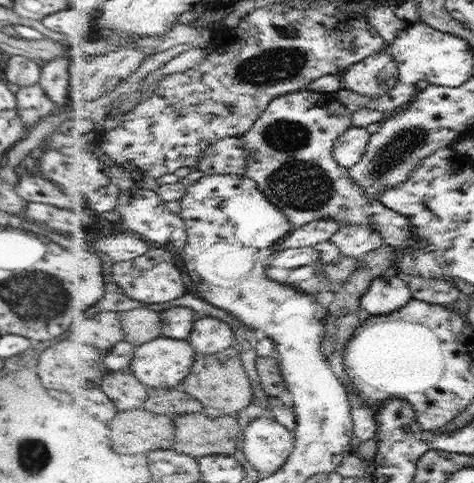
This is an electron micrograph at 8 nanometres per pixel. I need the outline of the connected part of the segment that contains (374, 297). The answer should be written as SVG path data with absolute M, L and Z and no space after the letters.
M388 273L378 276L370 284L370 289L361 297L360 304L371 316L379 316L397 312L413 298L410 284L401 276Z

